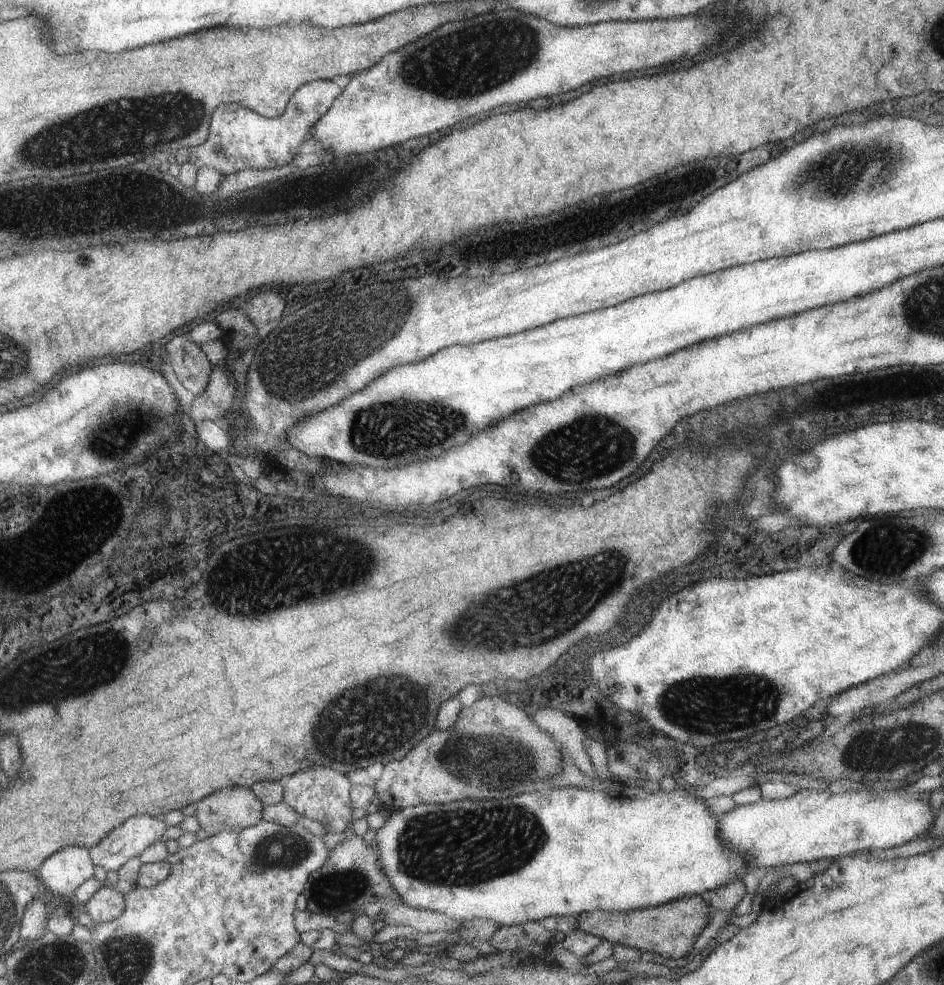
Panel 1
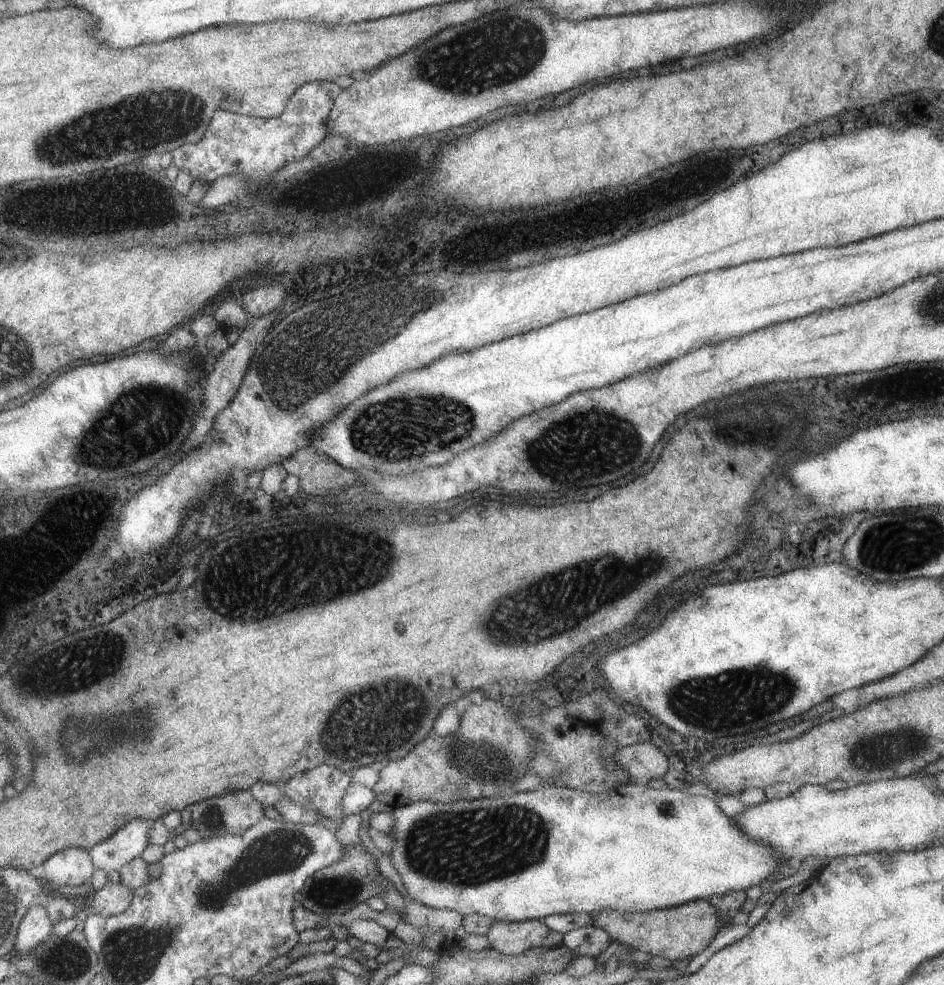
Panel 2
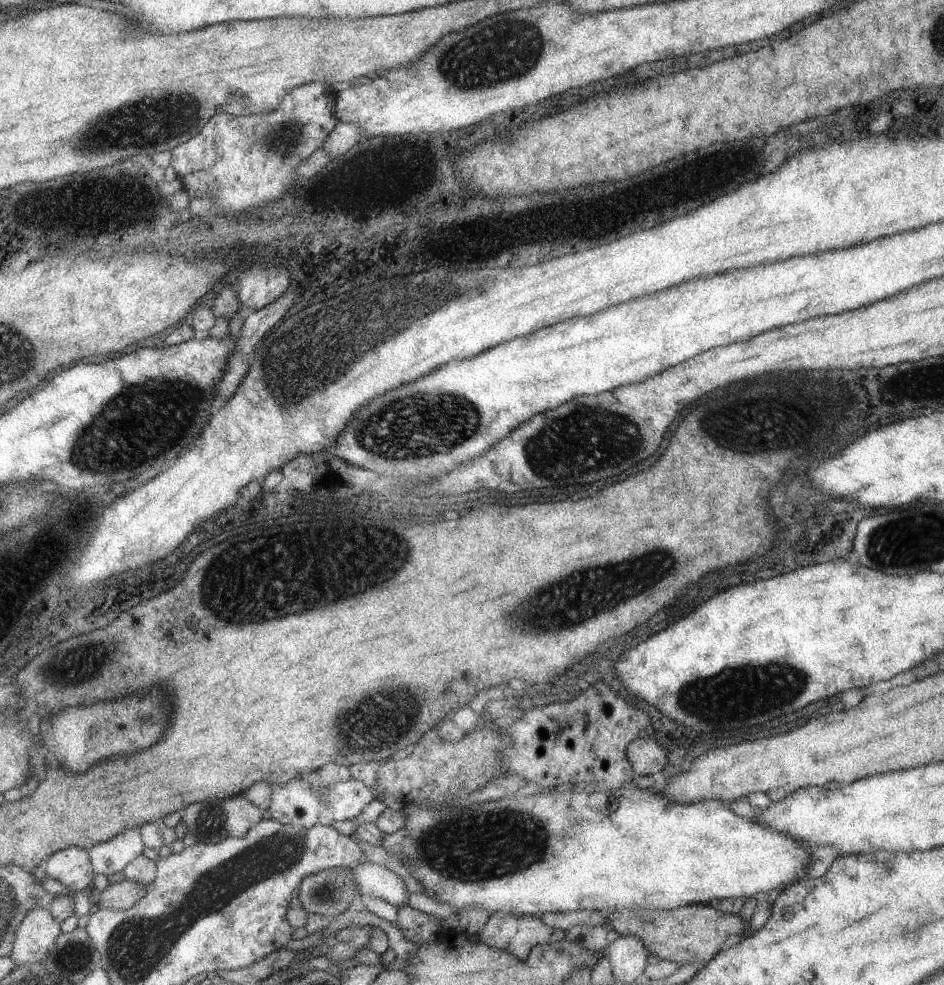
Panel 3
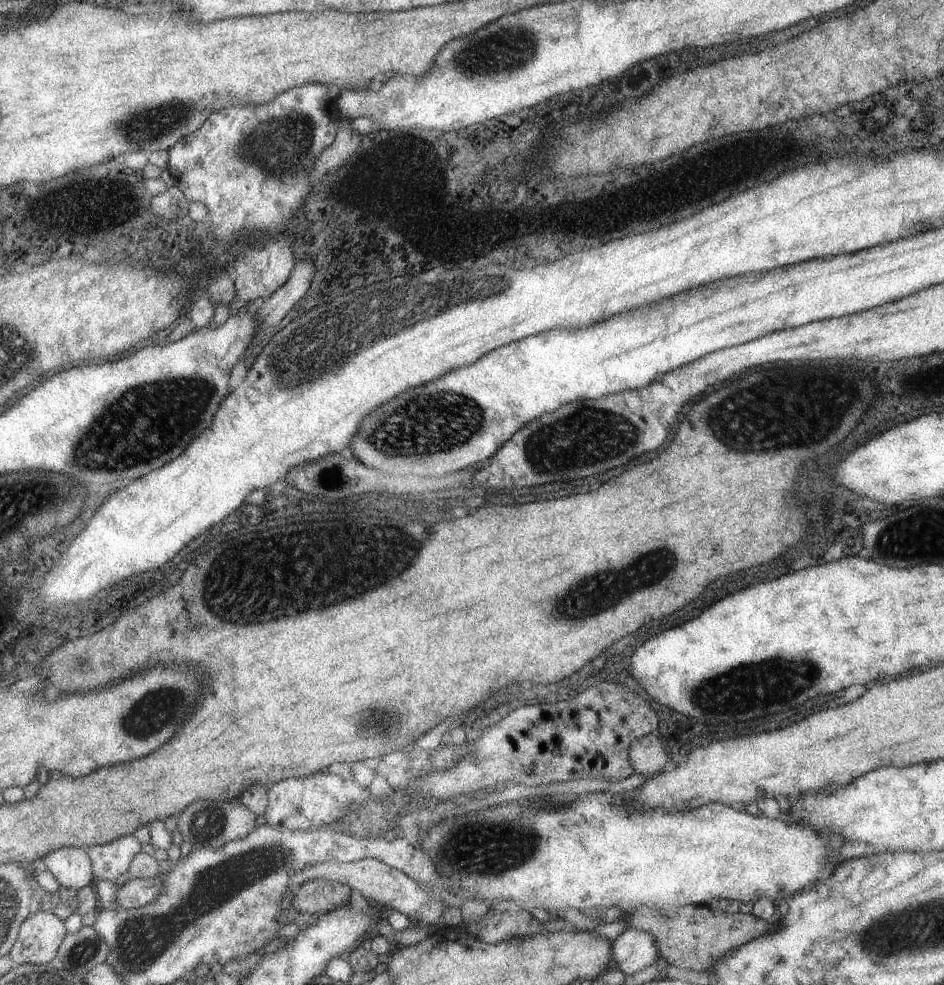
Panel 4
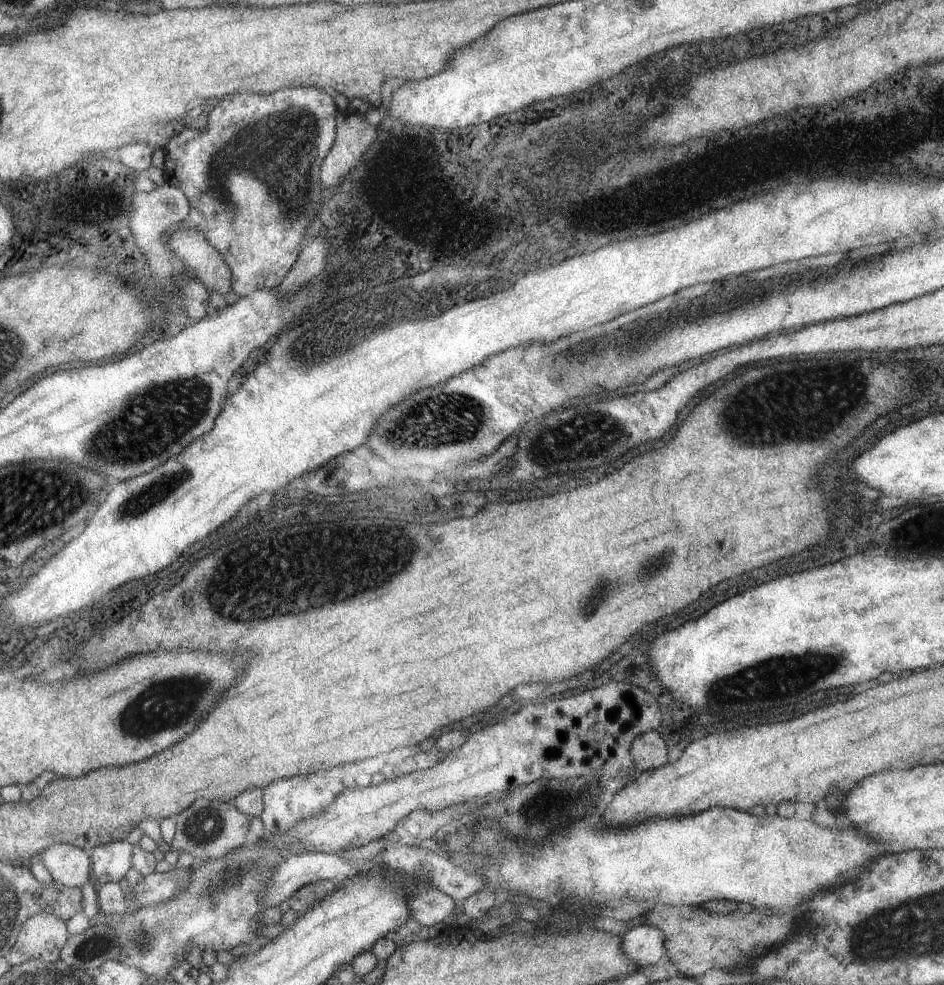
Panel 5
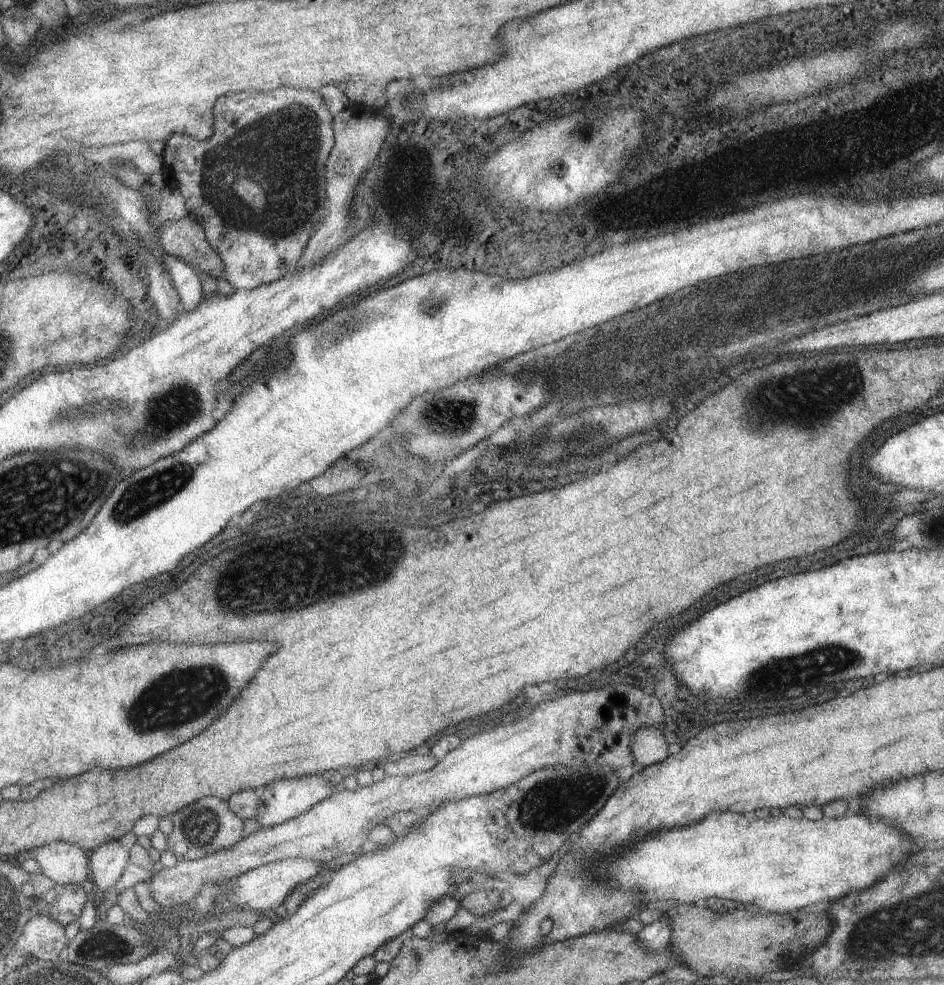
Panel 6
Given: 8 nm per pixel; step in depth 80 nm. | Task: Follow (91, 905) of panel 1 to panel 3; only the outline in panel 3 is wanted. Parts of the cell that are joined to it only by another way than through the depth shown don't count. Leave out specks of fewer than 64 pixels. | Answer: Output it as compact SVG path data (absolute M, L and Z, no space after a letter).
M125 878L119 883L108 884L99 894L98 908L127 910L143 896L145 889L145 886Z

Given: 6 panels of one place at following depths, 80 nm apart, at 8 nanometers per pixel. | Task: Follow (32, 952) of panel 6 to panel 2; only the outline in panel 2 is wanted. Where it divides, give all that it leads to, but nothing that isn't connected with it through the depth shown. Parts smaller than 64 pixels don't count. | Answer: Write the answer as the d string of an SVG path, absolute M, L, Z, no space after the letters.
M39 905L30 906L20 920L13 953L26 953L35 949L52 933L52 924L46 909Z

